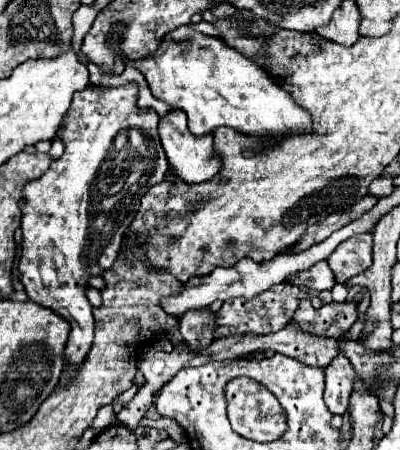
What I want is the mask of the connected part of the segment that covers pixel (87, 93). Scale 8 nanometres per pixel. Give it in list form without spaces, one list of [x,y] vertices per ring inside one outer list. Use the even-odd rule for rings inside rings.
[[[134,82],[127,83],[123,86],[88,86],[86,90],[74,94],[72,98],[72,106],[70,110],[66,112],[64,120],[62,120],[62,126],[58,130],[58,138],[64,142],[64,154],[48,168],[48,172],[44,172],[38,180],[32,180],[24,186],[24,204],[22,204],[22,254],[20,254],[20,262],[18,262],[18,272],[20,272],[20,282],[24,284],[24,290],[28,294],[28,298],[32,302],[38,302],[54,312],[58,312],[62,318],[66,318],[72,326],[70,330],[70,336],[68,336],[68,344],[66,344],[66,362],[70,366],[74,366],[74,362],[82,362],[82,358],[86,356],[86,350],[90,350],[90,342],[94,338],[94,318],[92,318],[92,306],[84,294],[84,288],[88,286],[88,278],[94,276],[94,274],[100,274],[102,270],[110,268],[122,248],[122,238],[124,238],[124,232],[128,230],[128,226],[132,224],[136,212],[138,212],[138,206],[140,206],[140,200],[142,196],[156,184],[164,182],[166,180],[166,172],[168,172],[168,162],[166,162],[166,154],[162,150],[162,144],[160,144],[160,138],[158,138],[158,122],[160,122],[160,116],[152,110],[152,108],[140,108],[136,104],[138,100],[139,88]],[[130,128],[138,128],[138,140],[122,140],[122,142],[114,142],[114,138],[122,132],[122,130],[130,130]]]

